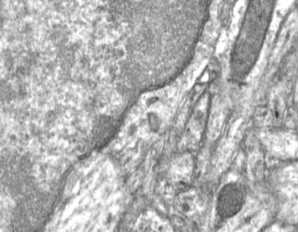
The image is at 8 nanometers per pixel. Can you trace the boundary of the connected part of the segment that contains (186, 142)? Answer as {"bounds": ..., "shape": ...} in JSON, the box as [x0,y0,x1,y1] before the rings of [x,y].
{"bounds":[175,91,210,153],"shape":[[[205,91],[192,108],[191,114],[178,139],[175,153],[190,151],[196,153],[204,140],[210,105],[210,93]]]}

